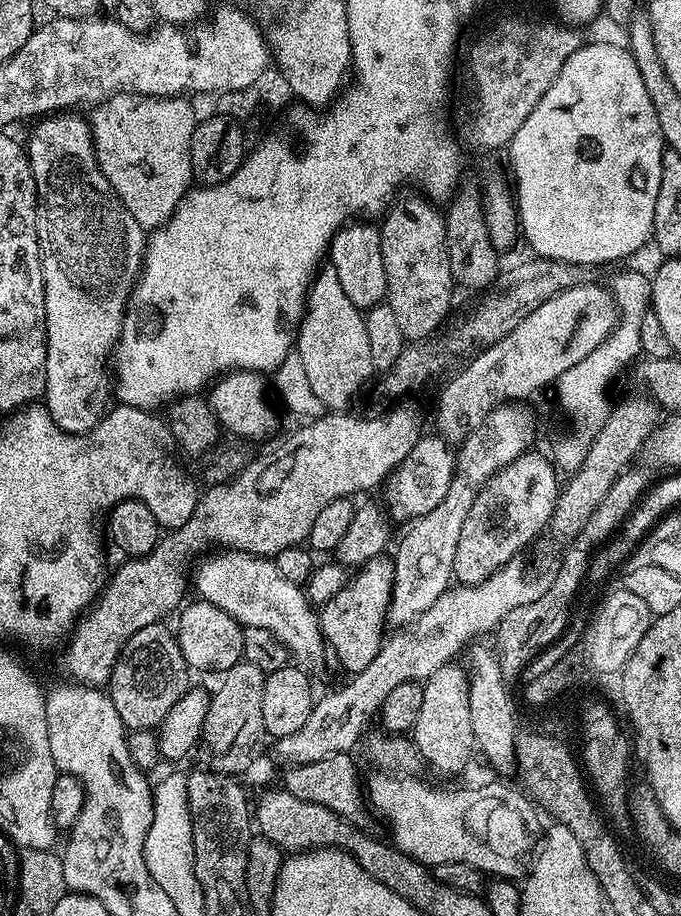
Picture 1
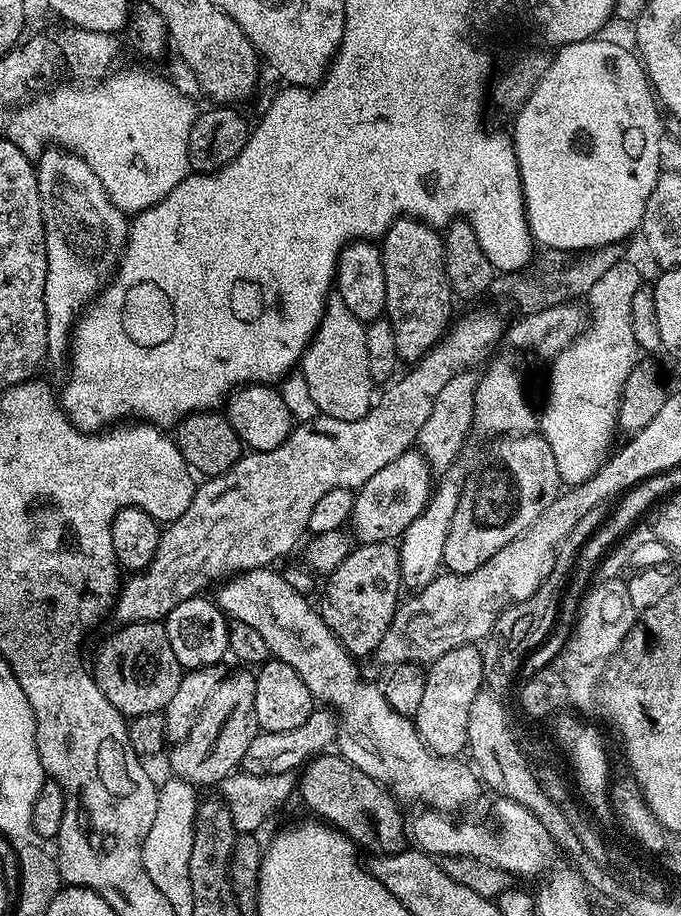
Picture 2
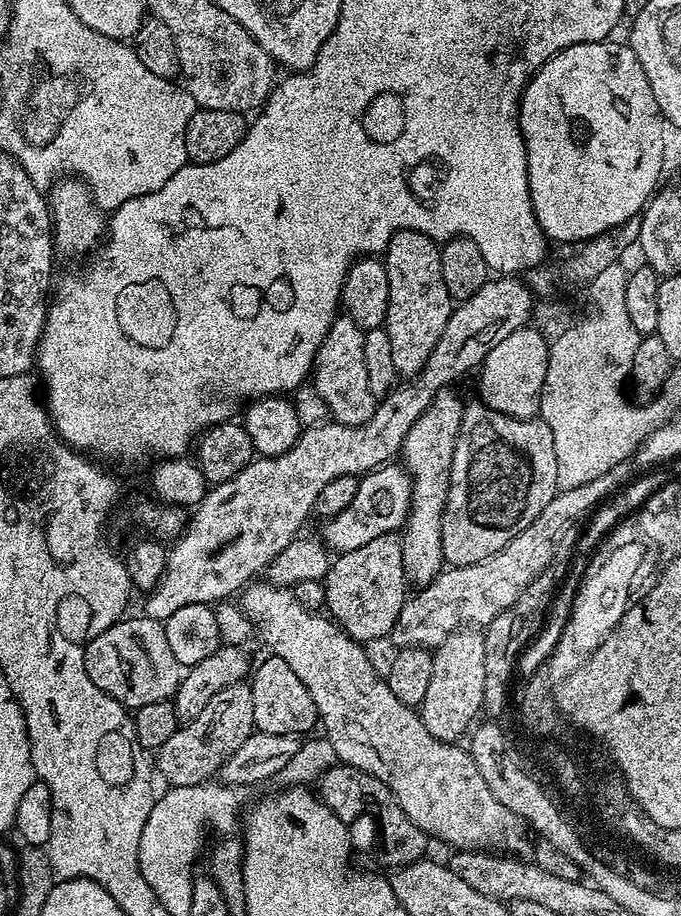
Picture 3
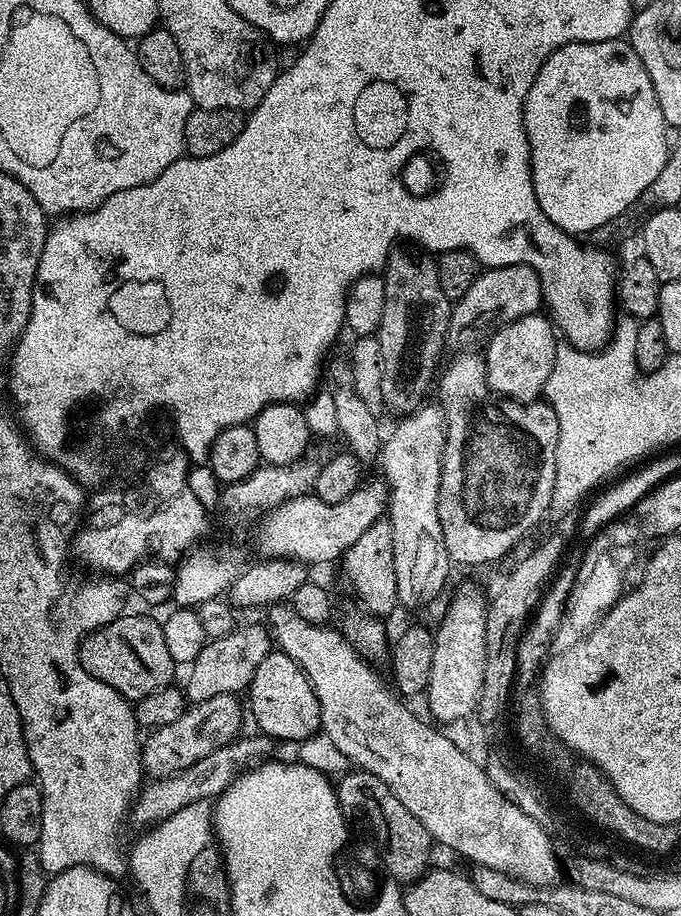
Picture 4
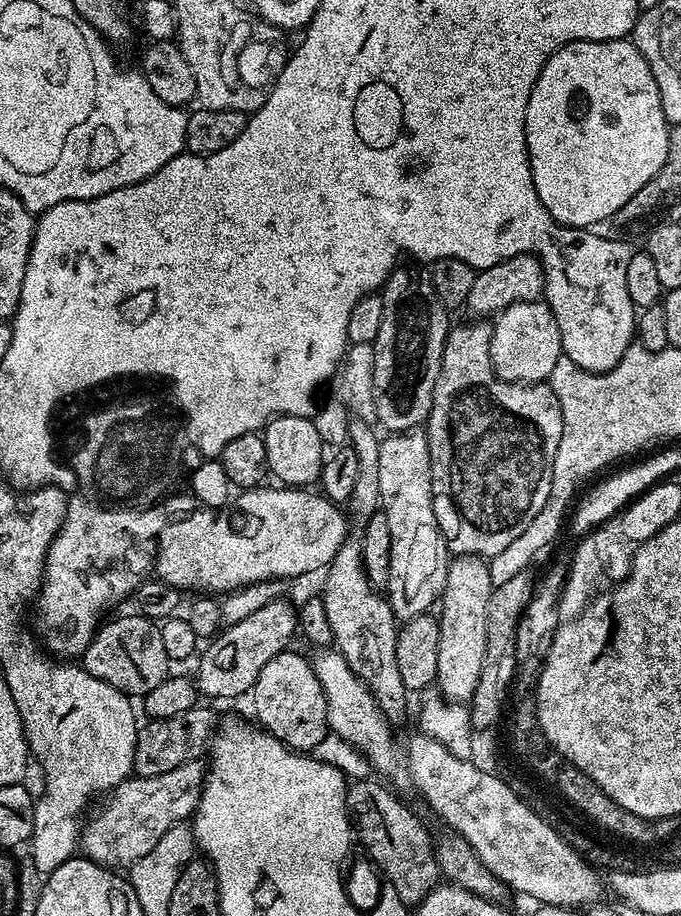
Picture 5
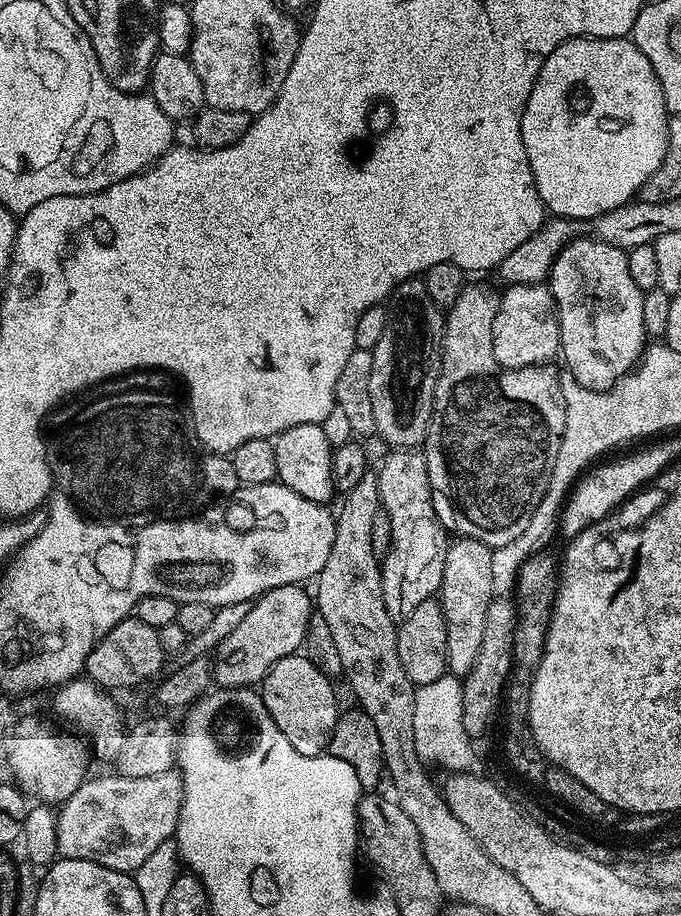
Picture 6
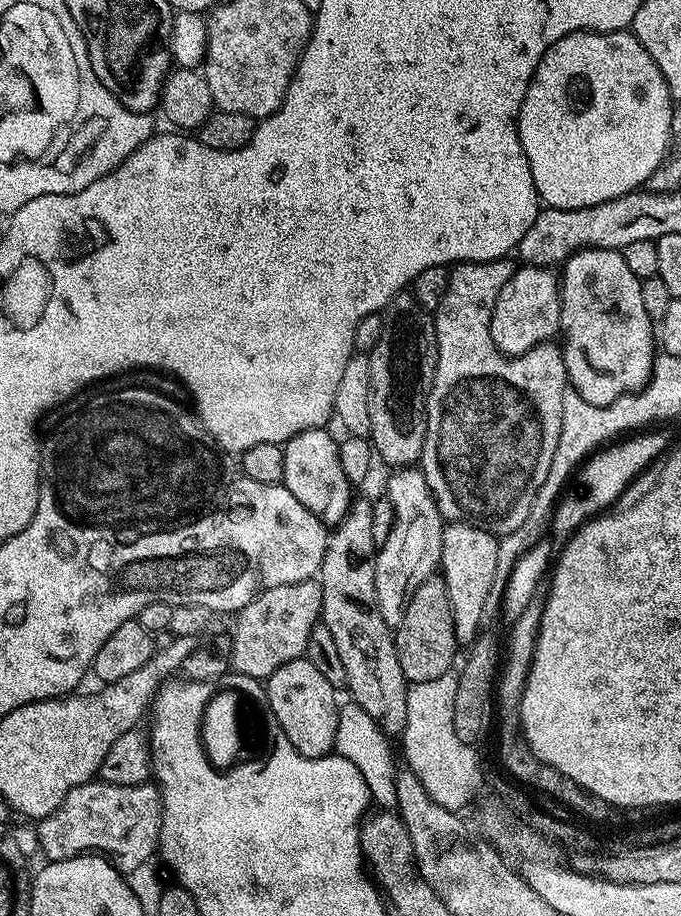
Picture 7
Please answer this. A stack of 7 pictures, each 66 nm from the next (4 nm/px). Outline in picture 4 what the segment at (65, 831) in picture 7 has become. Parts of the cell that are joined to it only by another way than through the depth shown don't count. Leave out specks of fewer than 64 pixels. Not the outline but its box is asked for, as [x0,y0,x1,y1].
[131,734,274,826]

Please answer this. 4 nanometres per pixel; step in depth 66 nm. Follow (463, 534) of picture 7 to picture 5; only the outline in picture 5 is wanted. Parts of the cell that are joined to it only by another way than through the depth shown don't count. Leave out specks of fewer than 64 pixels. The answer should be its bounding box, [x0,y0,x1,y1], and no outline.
[435,556,494,701]

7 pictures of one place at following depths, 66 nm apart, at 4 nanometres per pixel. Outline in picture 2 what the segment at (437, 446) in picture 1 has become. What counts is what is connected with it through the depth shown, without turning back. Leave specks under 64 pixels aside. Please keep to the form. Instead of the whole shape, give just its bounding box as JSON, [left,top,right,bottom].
[350,450,434,544]

